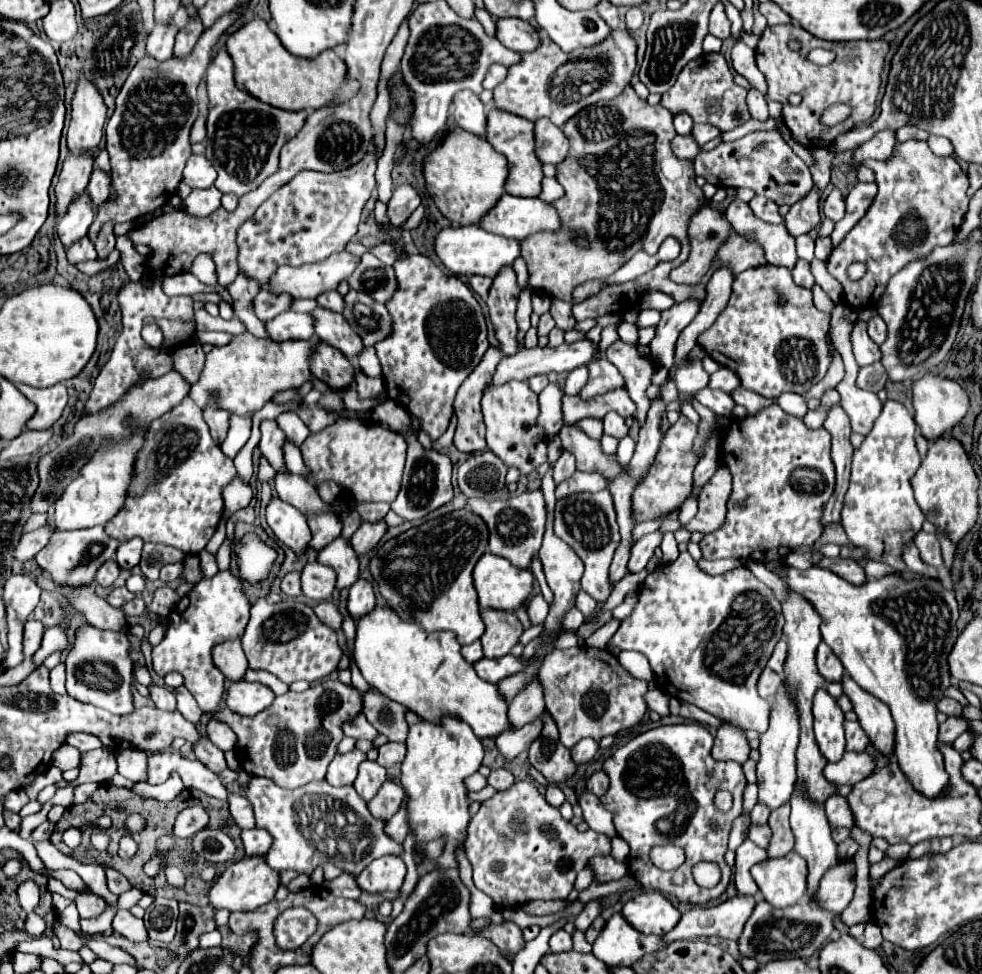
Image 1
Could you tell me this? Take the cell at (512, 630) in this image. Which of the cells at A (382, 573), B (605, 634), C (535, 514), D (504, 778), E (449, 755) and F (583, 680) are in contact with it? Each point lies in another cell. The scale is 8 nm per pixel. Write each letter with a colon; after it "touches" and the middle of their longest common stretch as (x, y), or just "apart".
A: touches (483, 623)
B: apart
C: apart
D: apart
E: apart
F: apart

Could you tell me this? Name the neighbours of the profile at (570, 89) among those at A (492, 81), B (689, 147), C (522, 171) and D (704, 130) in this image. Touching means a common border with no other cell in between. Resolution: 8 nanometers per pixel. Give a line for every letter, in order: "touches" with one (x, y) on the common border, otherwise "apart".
A: touches (502, 81)
B: apart
C: touches (514, 114)
D: apart

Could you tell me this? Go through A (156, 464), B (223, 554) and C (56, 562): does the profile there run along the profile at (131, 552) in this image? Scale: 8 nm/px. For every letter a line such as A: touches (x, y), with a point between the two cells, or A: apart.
A: touches (134, 537)
B: apart
C: touches (115, 550)

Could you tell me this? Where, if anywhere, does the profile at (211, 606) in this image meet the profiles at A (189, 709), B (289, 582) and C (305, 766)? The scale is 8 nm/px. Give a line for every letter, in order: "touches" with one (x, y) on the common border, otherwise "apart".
A: touches (193, 697)
B: apart
C: touches (218, 707)

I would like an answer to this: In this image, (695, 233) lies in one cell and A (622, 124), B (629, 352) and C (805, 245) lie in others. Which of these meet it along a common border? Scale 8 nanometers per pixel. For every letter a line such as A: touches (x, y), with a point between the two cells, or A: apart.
A: touches (705, 273)
B: apart
C: apart

